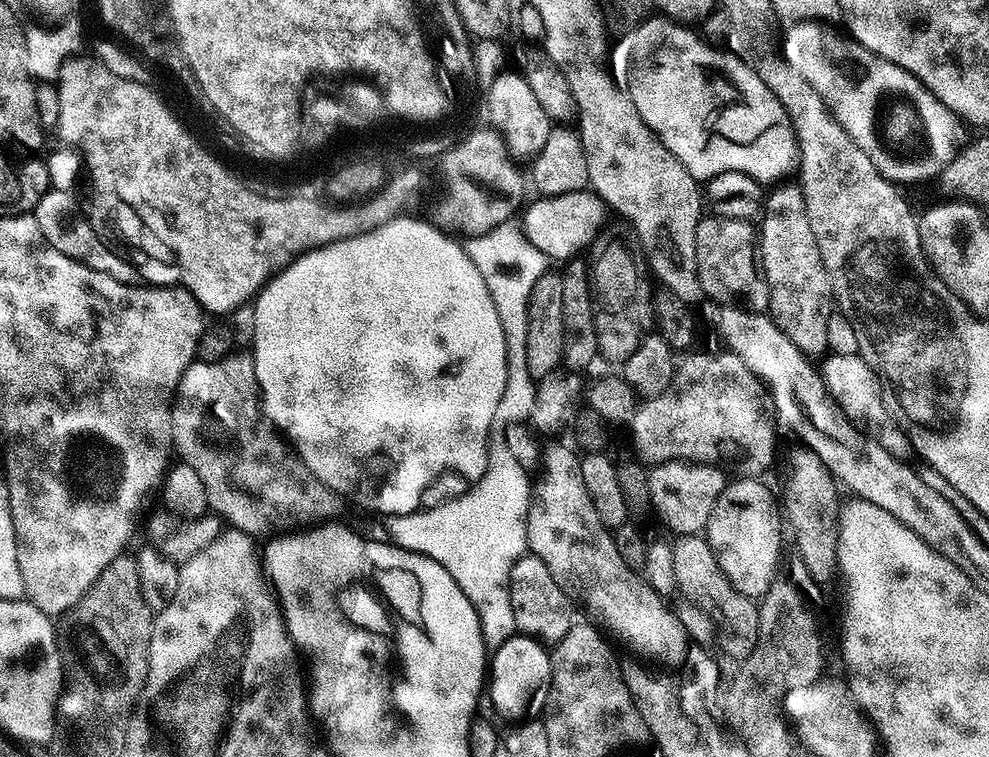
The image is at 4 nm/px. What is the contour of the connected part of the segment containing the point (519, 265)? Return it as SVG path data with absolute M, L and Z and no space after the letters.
M507 222L494 226L488 233L467 237L464 253L482 274L482 282L486 282L486 290L490 290L490 298L494 302L494 310L498 310L498 322L502 324L502 334L506 340L506 390L502 390L502 398L498 398L498 406L492 415L492 432L503 434L507 428L515 424L528 422L534 407L537 377L530 374L530 366L526 366L526 326L528 325L528 303L530 290L534 290L534 282L549 271L550 261L524 236L523 227L519 223Z

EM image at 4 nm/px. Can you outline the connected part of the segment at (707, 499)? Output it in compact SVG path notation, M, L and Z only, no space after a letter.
M667 460L665 464L657 464L648 473L652 512L669 528L676 532L677 537L694 536L703 533L708 527L708 519L722 494L726 483L726 476L715 464L690 464L686 460Z

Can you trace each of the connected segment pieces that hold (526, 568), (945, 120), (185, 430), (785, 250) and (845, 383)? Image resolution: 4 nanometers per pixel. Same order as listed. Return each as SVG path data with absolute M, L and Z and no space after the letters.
M526 554L516 561L512 571L512 583L508 585L510 602L514 606L514 622L517 633L530 636L548 646L555 646L559 640L566 638L566 630L574 622L572 604L574 600L564 587L546 570L542 558Z
M812 18L797 23L793 27L796 29L785 40L783 37L784 61L790 67L800 69L802 78L806 78L806 82L818 93L836 124L842 126L842 130L846 130L854 142L858 142L862 154L866 154L866 158L870 158L870 162L874 162L879 172L893 184L905 186L939 177L940 171L962 148L961 121L946 105L938 102L938 98L934 98L934 94L930 94L928 87L914 74L886 58L875 56L852 39L851 35L843 31L835 32L828 27L832 26Z
M233 351L232 355L222 358L218 362L202 362L196 360L182 374L180 385L176 388L176 395L172 405L172 443L174 452L177 457L186 466L191 466L198 474L198 478L202 478L202 486L206 486L206 498L208 499L209 509L215 515L219 516L221 521L228 520L233 529L238 532L247 532L253 538L272 538L277 534L291 534L297 530L307 529L309 526L319 526L325 522L332 522L337 519L336 516L340 512L340 504L342 498L334 490L330 490L330 486L326 486L318 478L314 478L314 474L309 470L295 451L286 443L283 435L277 434L271 427L263 428L260 425L262 421L262 397L260 394L260 386L256 382L256 366L252 361L251 355L247 351Z
M795 183L776 186L767 193L762 205L762 219L758 224L758 260L762 265L762 275L768 283L768 306L772 321L781 328L809 358L823 357L828 352L826 342L826 322L834 311L832 283L828 281L828 271L820 257L820 251L814 238L814 230L810 230L810 222L806 214L806 202L802 190Z
M832 354L823 361L822 375L834 402L846 414L846 418L851 424L863 430L872 439L878 442L890 455L897 456L902 461L907 461L908 451L913 451L912 441L908 439L907 431L898 421L892 417L892 412L888 409L888 404L884 401L884 396L880 393L881 377L875 367L863 360L860 354Z

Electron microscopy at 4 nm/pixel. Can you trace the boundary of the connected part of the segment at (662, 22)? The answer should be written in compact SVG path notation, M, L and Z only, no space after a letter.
M645 18L640 25L634 30L630 30L622 38L624 52L628 55L628 80L626 79L626 87L630 98L634 102L634 106L638 110L638 114L642 118L642 122L646 122L646 126L663 142L666 150L670 150L670 154L674 154L674 158L678 158L678 162L682 162L682 166L686 166L688 173L698 182L707 182L710 178L714 178L723 172L744 172L750 178L760 181L761 185L764 186L771 185L773 182L783 181L785 179L783 176L791 168L793 171L798 164L796 129L792 126L792 120L788 116L788 111L784 109L782 102L772 93L770 86L766 86L766 82L762 82L762 78L758 78L758 74L754 74L754 70L750 70L750 66L746 66L746 62L742 62L734 53L725 50L723 47L709 44L707 40L701 38L697 33L696 37L692 33L695 31L691 27L677 24L676 21L667 18L659 19Z

